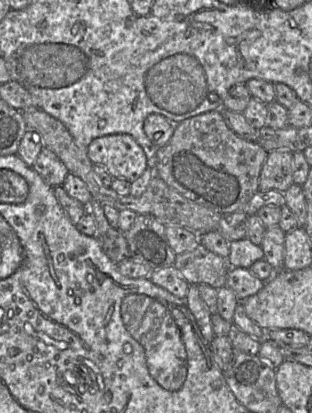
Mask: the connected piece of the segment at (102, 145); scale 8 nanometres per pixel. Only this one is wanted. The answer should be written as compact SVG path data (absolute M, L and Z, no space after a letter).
M110 134L93 139L87 155L94 165L102 166L113 178L137 180L147 169L143 148L129 134Z

